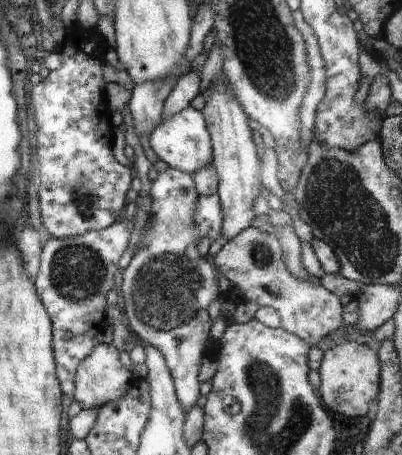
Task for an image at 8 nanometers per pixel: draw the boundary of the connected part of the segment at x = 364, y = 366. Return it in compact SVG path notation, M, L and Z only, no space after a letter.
M366 340L346 341L324 353L318 372L322 379L320 393L323 395L324 405L328 406L333 414L342 413L352 418L366 418L370 402L378 396L380 382L380 366L374 345Z

